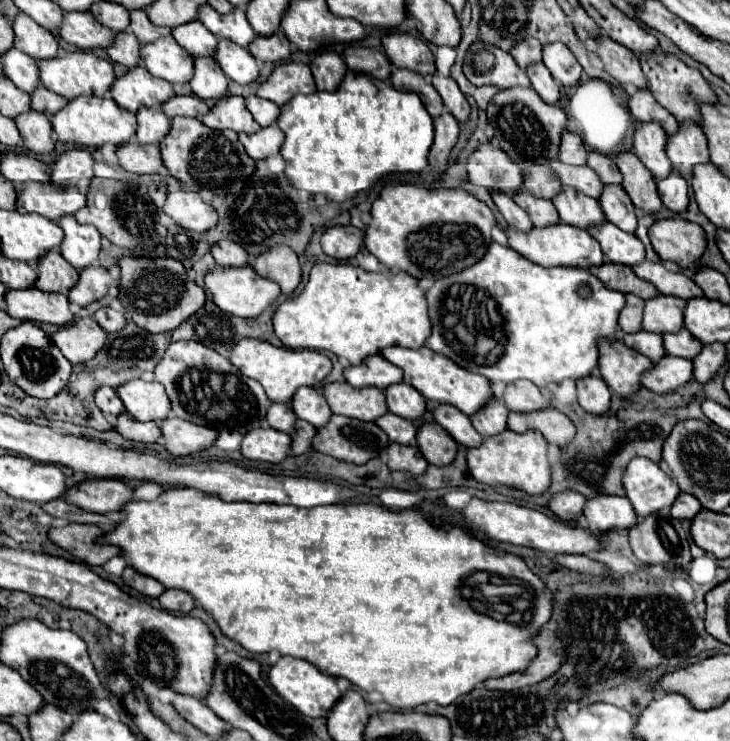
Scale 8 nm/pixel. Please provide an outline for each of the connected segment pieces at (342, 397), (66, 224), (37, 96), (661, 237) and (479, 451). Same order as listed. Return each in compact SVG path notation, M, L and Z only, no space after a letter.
M331 382L323 386L325 400L333 414L375 422L387 412L385 394L379 388L353 388L347 382Z
M75 216L59 218L57 226L61 226L65 234L65 242L61 242L61 256L71 266L83 270L87 266L97 264L101 250L101 234L97 232L95 226L79 224Z
M37 86L37 90L33 90L33 96L31 96L31 108L33 110L47 112L47 114L55 114L65 104L67 104L65 98L61 98L59 94L53 94L45 86Z
M679 216L655 220L649 228L649 240L661 260L675 262L681 270L695 264L705 250L703 228Z
M505 430L493 438L483 438L481 446L467 448L467 466L471 476L477 482L495 486L505 484L527 494L543 494L549 488L551 472L547 462L547 440L539 430L527 430L525 434L517 434L513 430Z

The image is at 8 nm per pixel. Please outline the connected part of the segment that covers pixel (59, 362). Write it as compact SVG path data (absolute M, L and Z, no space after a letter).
M21 322L19 326L7 330L1 338L1 358L9 378L29 396L53 398L59 394L71 376L71 362L57 350L57 346L47 338L47 334L33 322Z

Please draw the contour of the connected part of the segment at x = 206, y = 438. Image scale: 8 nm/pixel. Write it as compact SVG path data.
M165 418L159 428L165 438L167 452L175 456L187 456L187 454L205 450L217 438L217 430L197 426L181 418Z

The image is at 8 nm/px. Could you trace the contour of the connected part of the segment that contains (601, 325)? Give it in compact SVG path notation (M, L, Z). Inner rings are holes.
M491 242L489 252L485 252L485 258L477 262L477 266L453 274L453 278L437 278L425 292L425 298L429 304L429 318L433 320L433 332L427 340L431 350L451 358L457 366L469 372L483 374L489 380L501 380L505 384L531 380L539 388L567 378L579 380L595 372L599 360L597 338L617 338L617 318L625 306L625 296L605 288L589 270L571 266L543 268L497 242ZM581 284L591 288L589 298L579 296Z

